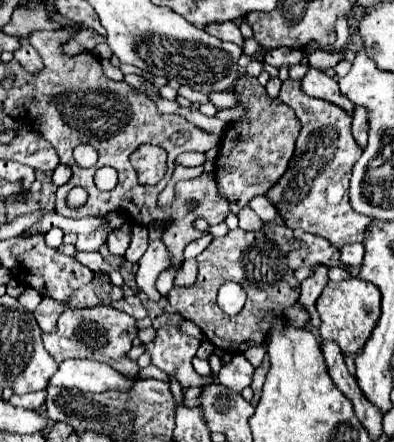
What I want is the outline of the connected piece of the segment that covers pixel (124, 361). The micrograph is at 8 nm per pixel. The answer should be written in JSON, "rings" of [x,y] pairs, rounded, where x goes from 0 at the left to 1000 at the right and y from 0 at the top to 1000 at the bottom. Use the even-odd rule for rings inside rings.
{"rings":[[[208,695],[208,699],[168,699],[147,722],[142,753],[112,758],[112,785],[142,817],[162,812],[234,812],[254,821],[274,821],[284,835],[310,844],[320,857],[350,853],[345,817],[320,808],[325,790],[335,785],[340,762],[350,762],[345,722],[299,704],[289,695]]]}

